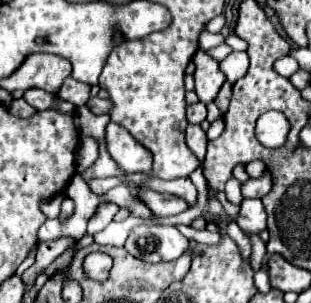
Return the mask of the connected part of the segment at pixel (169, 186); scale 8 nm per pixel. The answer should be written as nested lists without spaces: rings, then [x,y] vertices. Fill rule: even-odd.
[[[150,177],[142,183],[142,187],[152,187],[154,191],[164,191],[164,193],[176,193],[176,195],[184,197],[190,205],[196,203],[196,187],[192,185],[192,181],[188,177],[180,177],[180,179],[172,179],[172,181]]]

